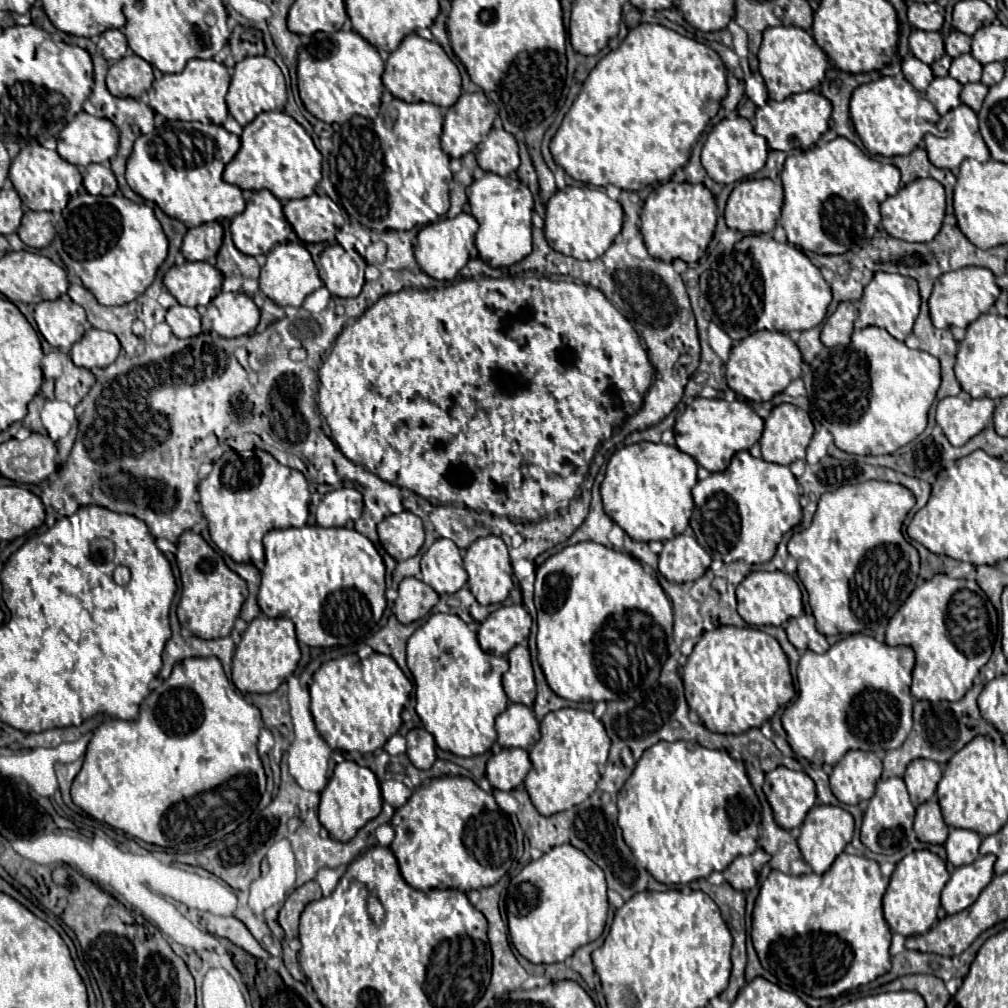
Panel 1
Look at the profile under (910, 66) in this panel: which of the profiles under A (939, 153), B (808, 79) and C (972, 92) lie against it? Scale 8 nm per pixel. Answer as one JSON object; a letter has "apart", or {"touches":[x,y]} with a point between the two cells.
{"A":"apart","B":"apart","C":"apart"}

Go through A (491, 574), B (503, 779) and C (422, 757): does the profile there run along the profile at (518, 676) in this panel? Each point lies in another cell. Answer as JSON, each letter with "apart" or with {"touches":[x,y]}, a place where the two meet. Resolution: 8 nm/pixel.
{"A":"apart","B":"apart","C":"apart"}

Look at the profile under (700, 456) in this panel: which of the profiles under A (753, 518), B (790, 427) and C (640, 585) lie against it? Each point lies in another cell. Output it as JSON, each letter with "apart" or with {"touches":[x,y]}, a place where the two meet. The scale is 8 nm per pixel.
{"A":{"touches":[730,461]},"B":{"touches":[762,431]},"C":"apart"}

